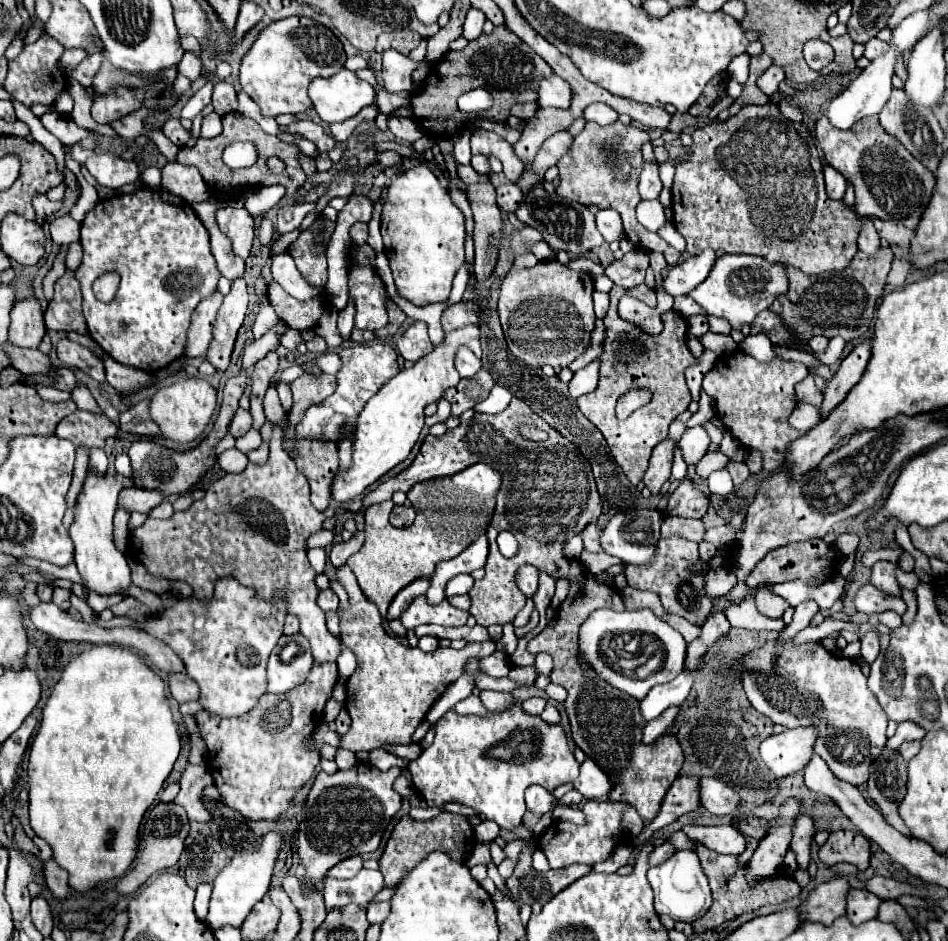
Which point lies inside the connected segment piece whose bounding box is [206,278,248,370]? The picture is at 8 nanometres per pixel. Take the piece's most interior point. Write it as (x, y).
(231, 313)

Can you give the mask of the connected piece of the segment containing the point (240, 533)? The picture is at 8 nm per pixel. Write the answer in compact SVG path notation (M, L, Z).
M274 424L270 458L264 466L248 464L240 474L226 474L206 490L202 500L184 512L176 512L168 520L148 516L146 522L132 532L130 552L150 574L190 584L198 600L208 600L214 582L222 576L234 576L240 584L256 588L258 596L266 600L286 596L288 612L298 616L300 633L310 640L314 662L336 662L340 642L328 632L324 612L316 604L316 572L304 548L306 538L322 530L324 518L326 514L310 504L308 480L284 452L282 428Z

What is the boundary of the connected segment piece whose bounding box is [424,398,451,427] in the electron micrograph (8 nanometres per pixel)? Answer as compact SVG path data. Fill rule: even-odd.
M444 398L437 402L437 412L429 417L425 417L425 425L433 426L437 422L444 422L451 416L451 404Z

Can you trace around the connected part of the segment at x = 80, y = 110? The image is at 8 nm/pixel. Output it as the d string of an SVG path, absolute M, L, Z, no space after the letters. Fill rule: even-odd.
M72 77L68 80L67 91L74 99L74 108L70 114L71 118L82 128L88 131L95 131L104 136L117 138L116 132L107 124L98 124L91 116L91 106L93 99L86 93L83 87L77 80Z

